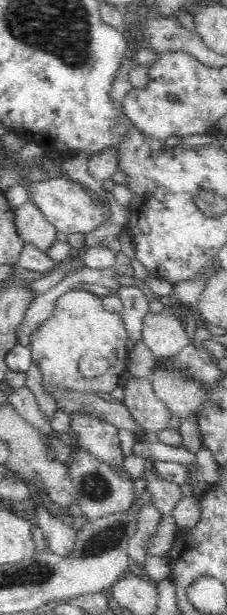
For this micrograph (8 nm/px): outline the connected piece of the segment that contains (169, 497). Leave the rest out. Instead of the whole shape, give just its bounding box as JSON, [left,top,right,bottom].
[143,457,182,517]

